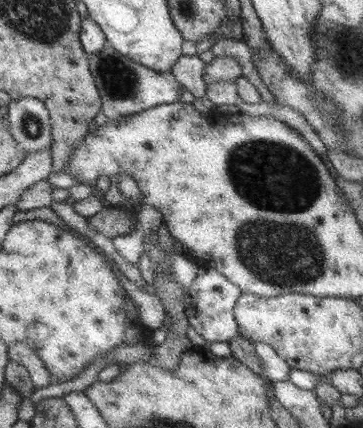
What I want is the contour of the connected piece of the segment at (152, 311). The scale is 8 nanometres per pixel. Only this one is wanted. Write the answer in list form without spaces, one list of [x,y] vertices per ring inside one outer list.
[[[117,266],[112,267],[113,274],[119,280],[119,284],[126,290],[132,299],[138,313],[138,321],[145,327],[159,329],[164,326],[166,309],[157,293],[149,293],[131,282]]]

